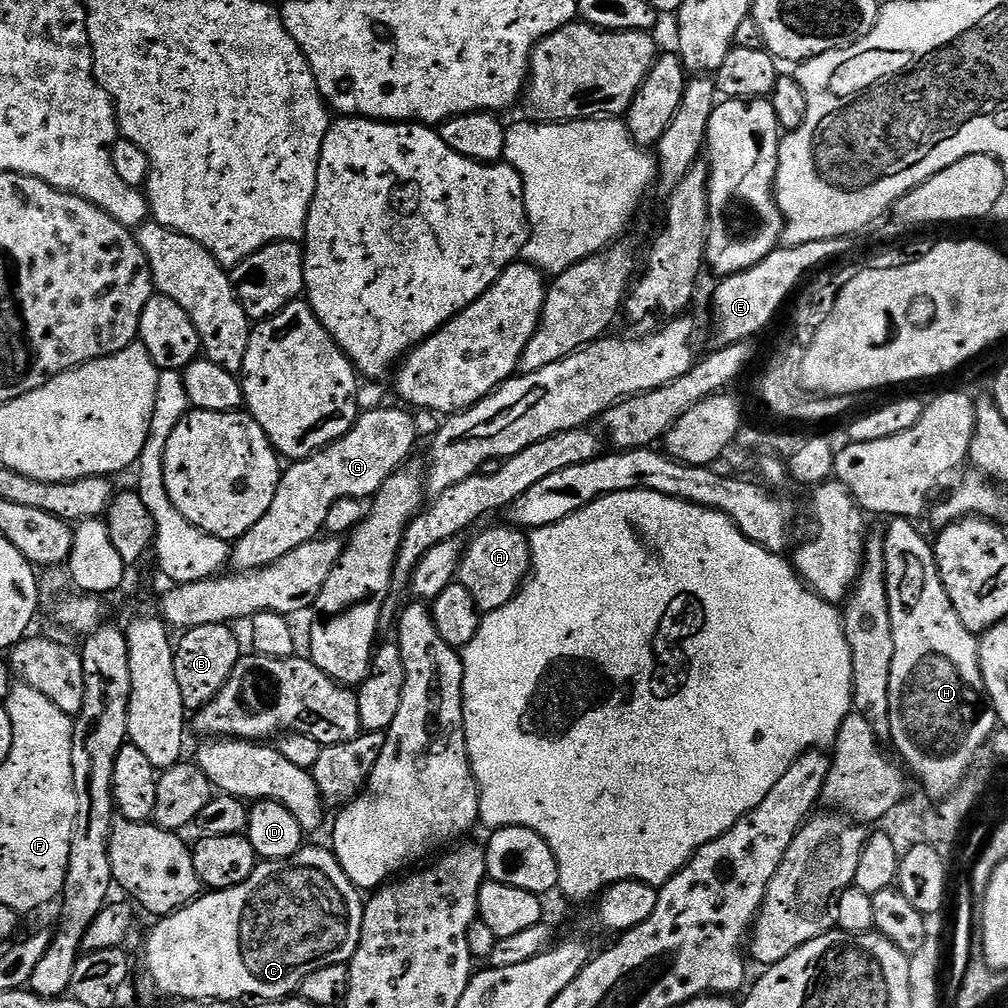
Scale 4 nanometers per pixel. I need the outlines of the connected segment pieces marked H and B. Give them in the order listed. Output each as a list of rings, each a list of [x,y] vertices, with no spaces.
[[[892,518],[887,521],[888,532],[883,533],[884,557],[886,558],[886,586],[888,587],[888,605],[890,606],[890,626],[894,634],[894,662],[890,662],[890,744],[896,747],[895,755],[906,765],[907,771],[920,779],[920,784],[924,787],[924,792],[931,798],[943,798],[950,795],[955,788],[960,785],[960,779],[977,763],[976,755],[980,752],[980,747],[989,743],[993,732],[997,731],[998,721],[996,711],[988,698],[988,691],[984,685],[984,679],[980,673],[980,641],[977,633],[966,630],[962,626],[962,618],[954,610],[950,602],[950,594],[946,594],[944,583],[940,577],[940,568],[936,565],[936,553],[930,540],[927,540],[913,521],[908,518]]]
[[[211,624],[187,629],[175,645],[174,675],[178,678],[178,690],[182,690],[185,709],[198,710],[210,702],[226,686],[226,682],[240,661],[240,640],[231,632],[228,624]]]

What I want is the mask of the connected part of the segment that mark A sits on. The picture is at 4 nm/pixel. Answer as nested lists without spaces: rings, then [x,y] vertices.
[[[515,526],[488,528],[472,541],[467,541],[464,557],[460,560],[458,582],[470,590],[481,613],[493,612],[516,597],[532,566],[532,546],[529,537]]]

